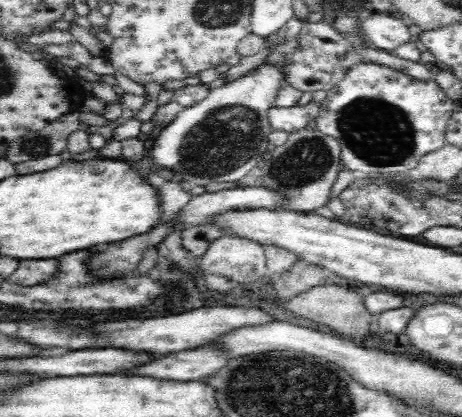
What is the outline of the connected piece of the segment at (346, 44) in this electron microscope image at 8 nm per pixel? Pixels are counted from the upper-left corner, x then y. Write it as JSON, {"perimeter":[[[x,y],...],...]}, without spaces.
{"perimeter":[[[324,21],[307,22],[302,31],[300,31],[300,46],[294,53],[287,54],[284,57],[282,66],[286,70],[286,83],[292,84],[295,89],[302,92],[316,92],[324,90],[326,92],[333,89],[333,87],[346,77],[346,73],[350,67],[356,67],[360,63],[373,63],[391,69],[392,71],[399,71],[419,80],[432,80],[434,75],[430,73],[429,66],[420,61],[411,62],[402,59],[393,52],[376,49],[372,45],[365,48],[358,48],[344,38],[334,26],[328,25]]]}

